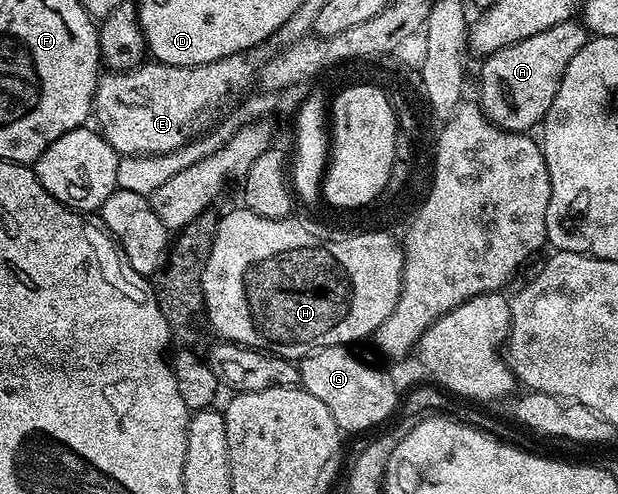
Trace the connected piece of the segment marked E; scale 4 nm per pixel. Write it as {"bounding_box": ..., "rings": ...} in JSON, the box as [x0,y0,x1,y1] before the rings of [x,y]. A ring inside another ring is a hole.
{"bounding_box":[93,45,268,156],"rings":[[[265,45],[253,46],[245,54],[224,56],[215,62],[199,66],[173,66],[146,60],[142,65],[132,67],[131,70],[103,73],[98,79],[98,87],[94,93],[93,121],[98,121],[97,129],[106,137],[108,144],[112,144],[112,148],[119,156],[171,154],[173,150],[187,145],[203,128],[209,127],[212,122],[210,117],[229,98],[237,99],[251,89],[250,85],[255,85],[259,77],[259,67],[268,59],[266,49]]]}

